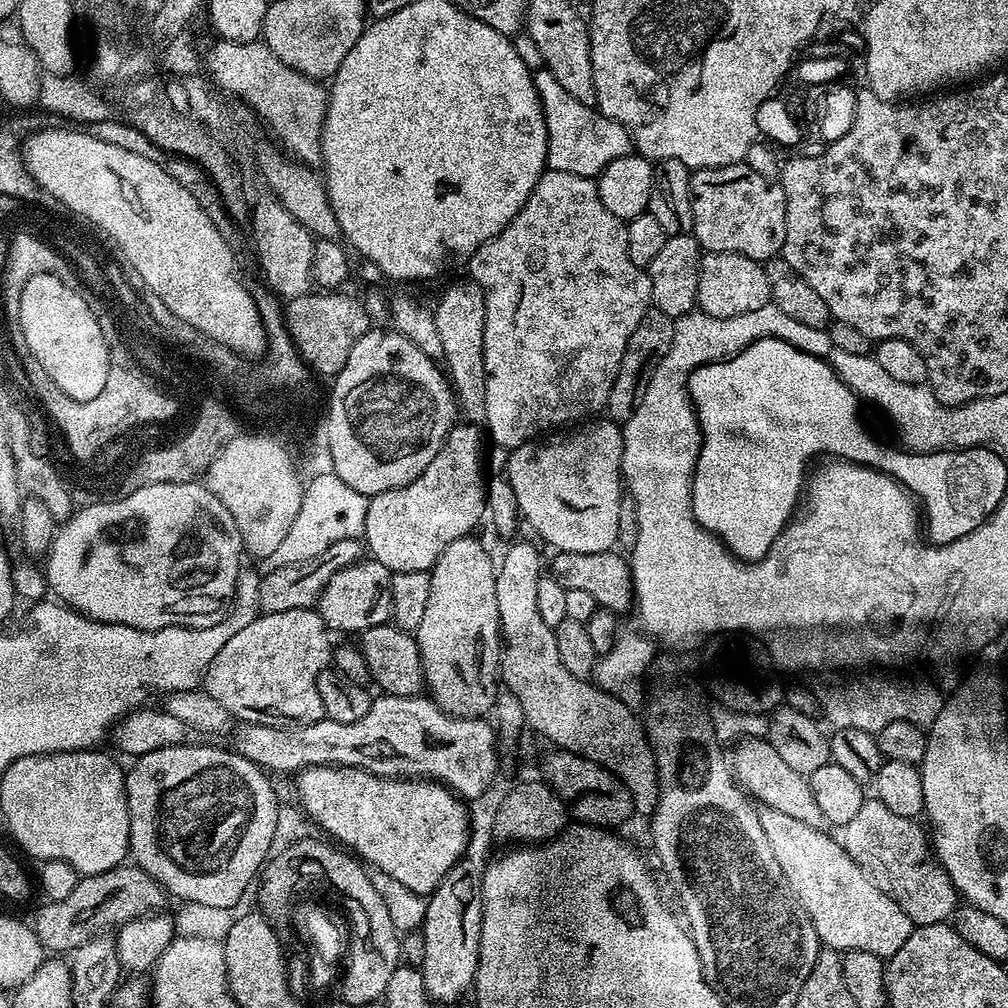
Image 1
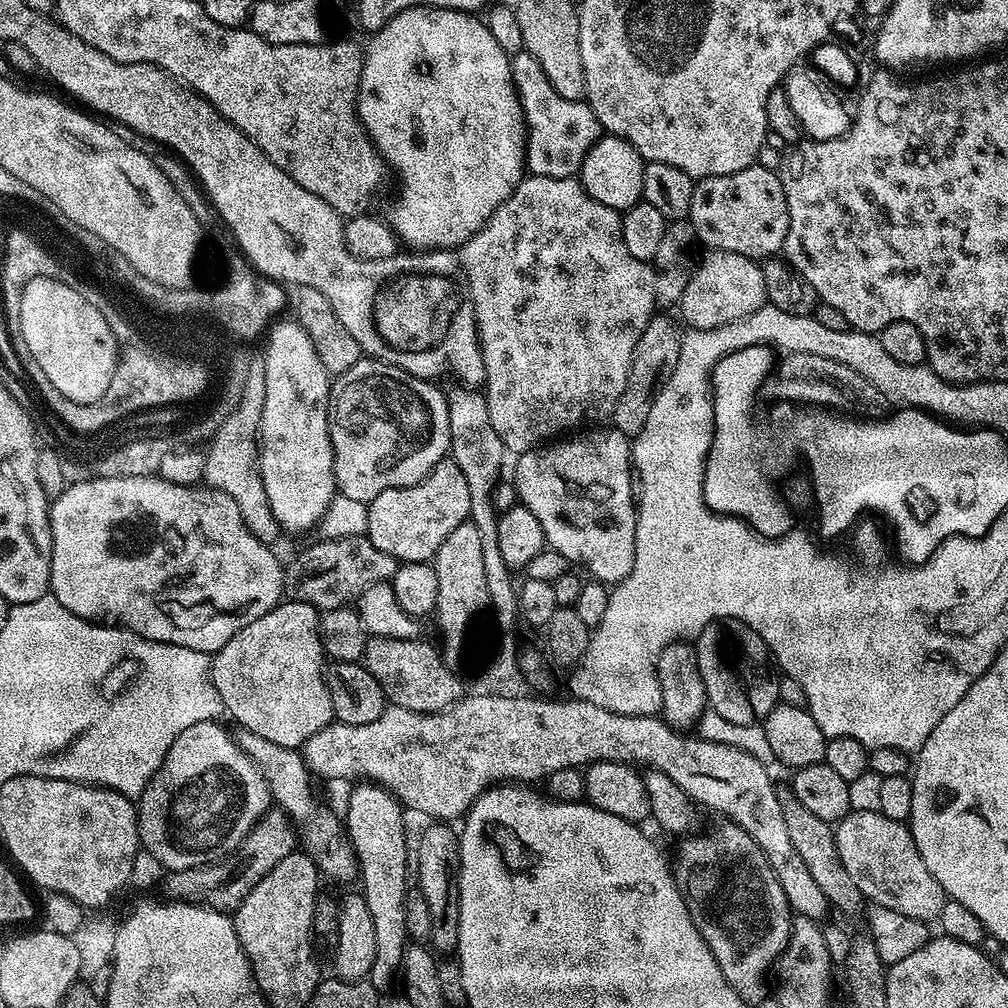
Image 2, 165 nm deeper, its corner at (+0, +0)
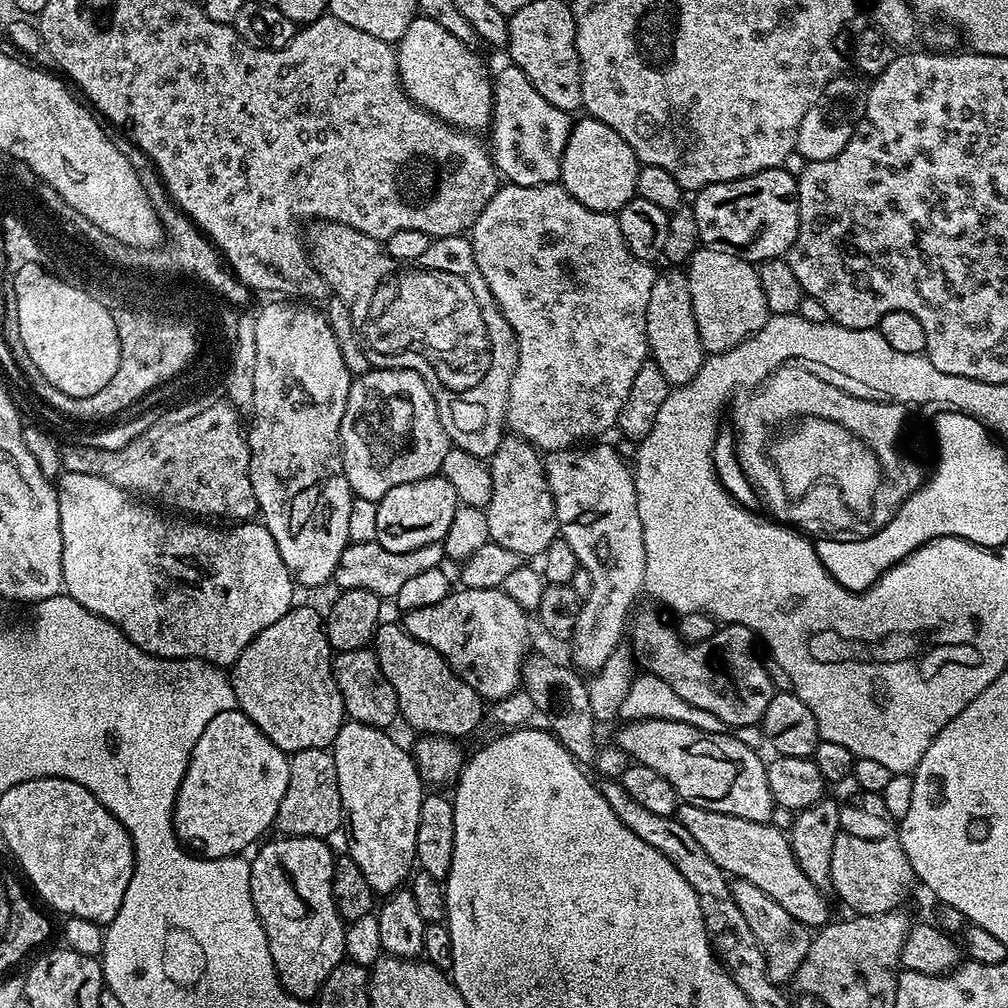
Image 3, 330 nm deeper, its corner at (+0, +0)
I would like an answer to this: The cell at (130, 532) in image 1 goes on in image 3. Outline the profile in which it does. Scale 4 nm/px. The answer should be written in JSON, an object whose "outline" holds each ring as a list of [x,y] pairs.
{"outline":[[[65,471],[59,477],[55,485],[56,497],[58,498],[58,514],[60,515],[60,525],[62,526],[62,574],[64,575],[63,591],[74,598],[86,610],[106,618],[114,626],[118,626],[124,631],[124,635],[130,638],[144,652],[149,652],[152,656],[165,656],[171,660],[183,660],[191,658],[193,660],[206,660],[218,668],[227,669],[235,664],[237,658],[250,646],[250,642],[266,626],[274,626],[278,618],[282,618],[294,607],[292,600],[292,588],[294,581],[288,572],[286,562],[282,562],[282,554],[270,534],[270,530],[265,528],[260,522],[240,522],[229,532],[223,532],[220,528],[211,528],[208,522],[193,522],[188,518],[176,518],[171,520],[163,511],[133,498],[123,488],[119,488],[115,482],[106,476],[95,476],[94,474],[72,473]]]}

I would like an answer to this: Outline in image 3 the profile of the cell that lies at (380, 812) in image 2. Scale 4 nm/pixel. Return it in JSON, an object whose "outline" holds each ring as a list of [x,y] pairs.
{"outline":[[[345,719],[330,746],[334,770],[338,770],[338,794],[342,798],[346,817],[347,855],[358,864],[363,877],[376,894],[387,894],[405,887],[406,881],[413,875],[418,842],[418,813],[422,811],[426,795],[426,782],[416,768],[413,753],[409,749],[407,752],[394,737],[388,735],[392,734],[383,728]]]}

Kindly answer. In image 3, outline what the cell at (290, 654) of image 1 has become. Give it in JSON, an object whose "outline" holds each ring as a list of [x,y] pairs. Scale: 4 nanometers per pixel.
{"outline":[[[292,607],[285,616],[278,618],[274,626],[266,626],[262,634],[258,634],[242,650],[235,664],[230,668],[230,683],[236,695],[236,708],[245,712],[278,746],[283,752],[289,754],[310,750],[311,748],[328,748],[334,742],[338,730],[346,719],[342,694],[338,694],[338,686],[332,677],[332,657],[334,655],[328,635],[324,629],[325,617],[320,616],[312,608]]]}

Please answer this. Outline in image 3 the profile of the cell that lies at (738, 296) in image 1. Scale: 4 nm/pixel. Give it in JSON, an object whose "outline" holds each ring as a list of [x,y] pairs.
{"outline":[[[700,246],[686,261],[686,273],[698,338],[705,353],[730,350],[762,330],[770,313],[766,294],[762,294],[762,282],[758,282],[756,268],[749,261],[717,248]]]}

